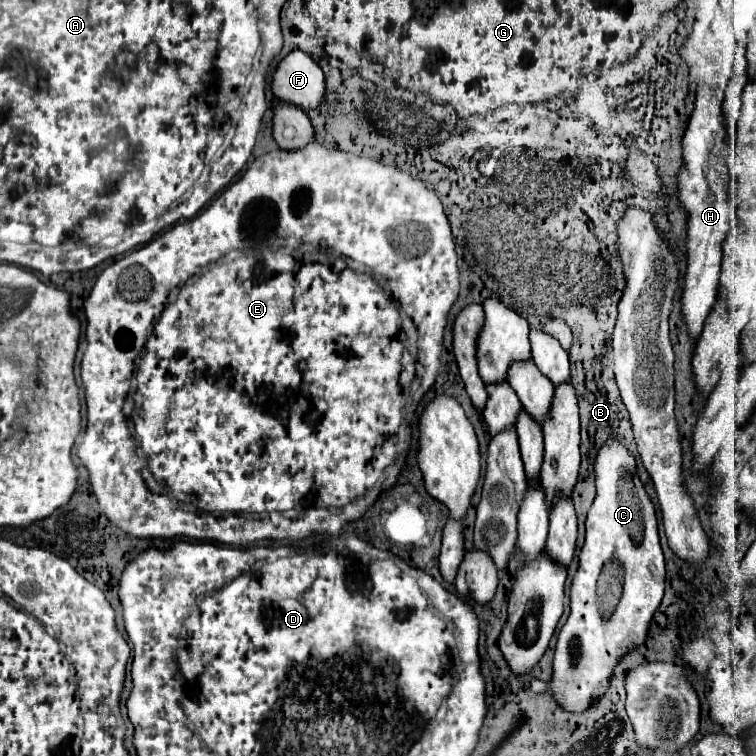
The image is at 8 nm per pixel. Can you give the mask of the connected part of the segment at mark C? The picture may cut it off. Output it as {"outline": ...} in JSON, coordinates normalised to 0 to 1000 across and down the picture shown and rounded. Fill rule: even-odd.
{"outline":[[[807,581],[788,604],[788,660],[775,684],[775,718],[767,731],[767,750],[759,761],[754,779],[754,816],[743,829],[730,874],[728,901],[709,903],[701,911],[706,917],[728,917],[738,935],[746,935],[751,943],[772,943],[788,925],[794,925],[812,893],[812,882],[836,864],[844,853],[854,848],[857,829],[865,811],[873,803],[878,787],[878,734],[870,710],[870,692],[865,665],[860,663],[852,642],[841,626],[841,610],[833,597],[820,589],[815,581]]]}

